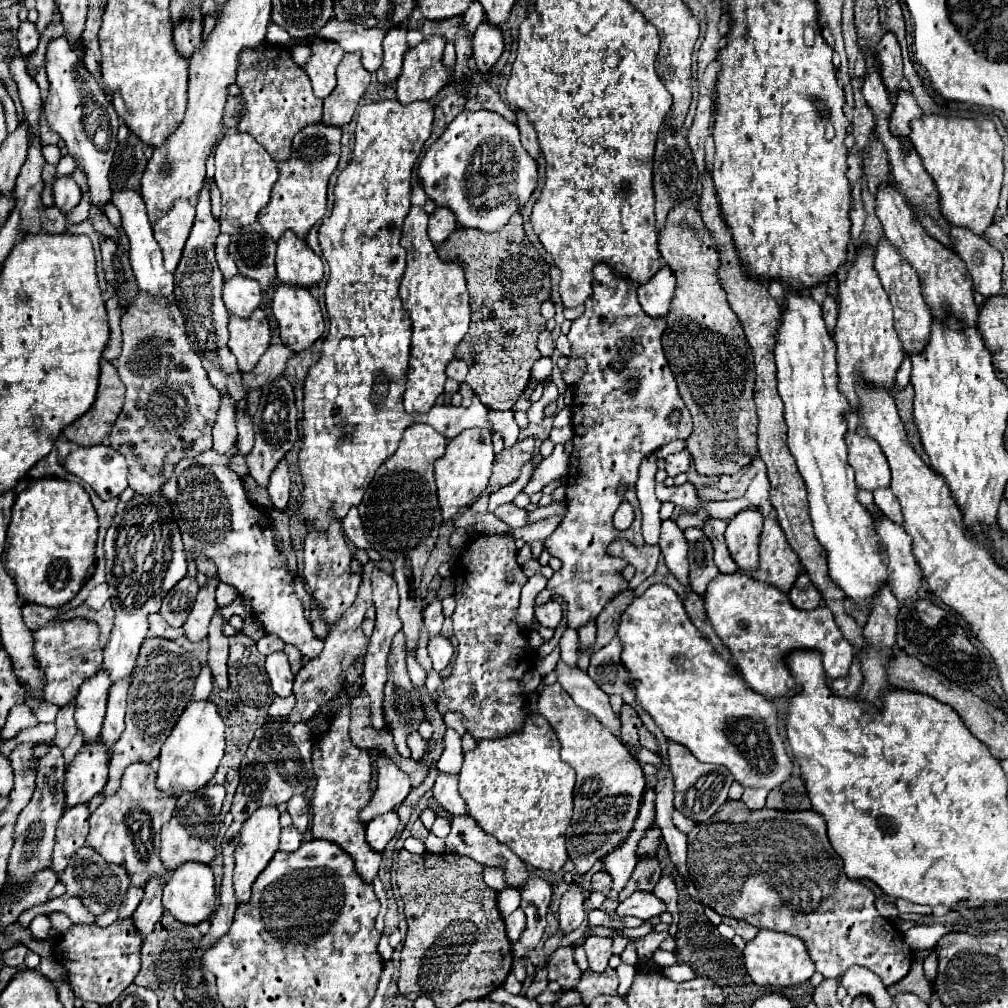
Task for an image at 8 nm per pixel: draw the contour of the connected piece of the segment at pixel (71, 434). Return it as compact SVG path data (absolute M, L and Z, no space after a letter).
M102 360L100 368L102 370L100 370L100 386L96 402L82 418L78 418L74 424L70 424L64 430L64 436L78 446L102 444L122 410L124 384L114 364Z

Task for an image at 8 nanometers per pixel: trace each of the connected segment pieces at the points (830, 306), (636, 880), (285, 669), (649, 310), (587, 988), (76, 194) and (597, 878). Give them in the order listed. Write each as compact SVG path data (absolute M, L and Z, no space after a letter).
M826 296L824 304L822 304L822 312L824 312L824 320L826 320L826 326L828 326L828 332L832 334L834 328L836 328L836 316L838 316L838 306L836 306L836 300L832 296Z
M640 858L640 862L636 864L636 870L628 882L628 886L620 892L620 902L626 900L628 896L632 896L632 892L652 892L652 888L656 886L656 882L660 880L660 866L656 858Z
M274 652L266 658L266 672L272 682L272 690L276 696L286 698L292 694L292 684L294 684L294 674L290 670L288 656L284 652Z
M662 266L650 282L646 282L638 288L638 302L640 302L642 310L648 316L664 318L668 314L674 286L676 286L676 280L672 276L672 270Z
M606 968L602 974L596 972L584 972L576 990L582 994L584 1004L590 1004L600 994L616 994L618 988L618 976L614 968Z
M72 176L58 178L54 182L54 202L62 212L70 212L74 206L78 206L80 198L82 198L82 190Z
M602 870L602 872L596 872L596 874L592 876L590 890L598 890L598 892L608 894L608 892L610 892L610 884L612 884L612 876Z

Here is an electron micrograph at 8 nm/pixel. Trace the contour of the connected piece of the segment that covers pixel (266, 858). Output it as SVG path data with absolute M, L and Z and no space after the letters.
M266 806L266 808L258 808L242 826L242 834L240 834L240 844L234 852L236 856L236 868L234 868L234 894L236 900L240 904L246 904L246 900L252 894L252 884L254 880L260 876L260 872L268 866L268 862L272 860L272 856L278 850L278 840L280 840L280 812L274 806Z

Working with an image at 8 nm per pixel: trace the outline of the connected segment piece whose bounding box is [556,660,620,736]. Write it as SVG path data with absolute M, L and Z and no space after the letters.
M562 660L558 662L556 672L558 672L558 682L572 696L572 700L580 708L592 712L608 730L612 730L612 734L618 736L620 718L614 716L608 696L596 686L596 682L590 676L586 676L586 672L582 672L580 668L568 668Z

